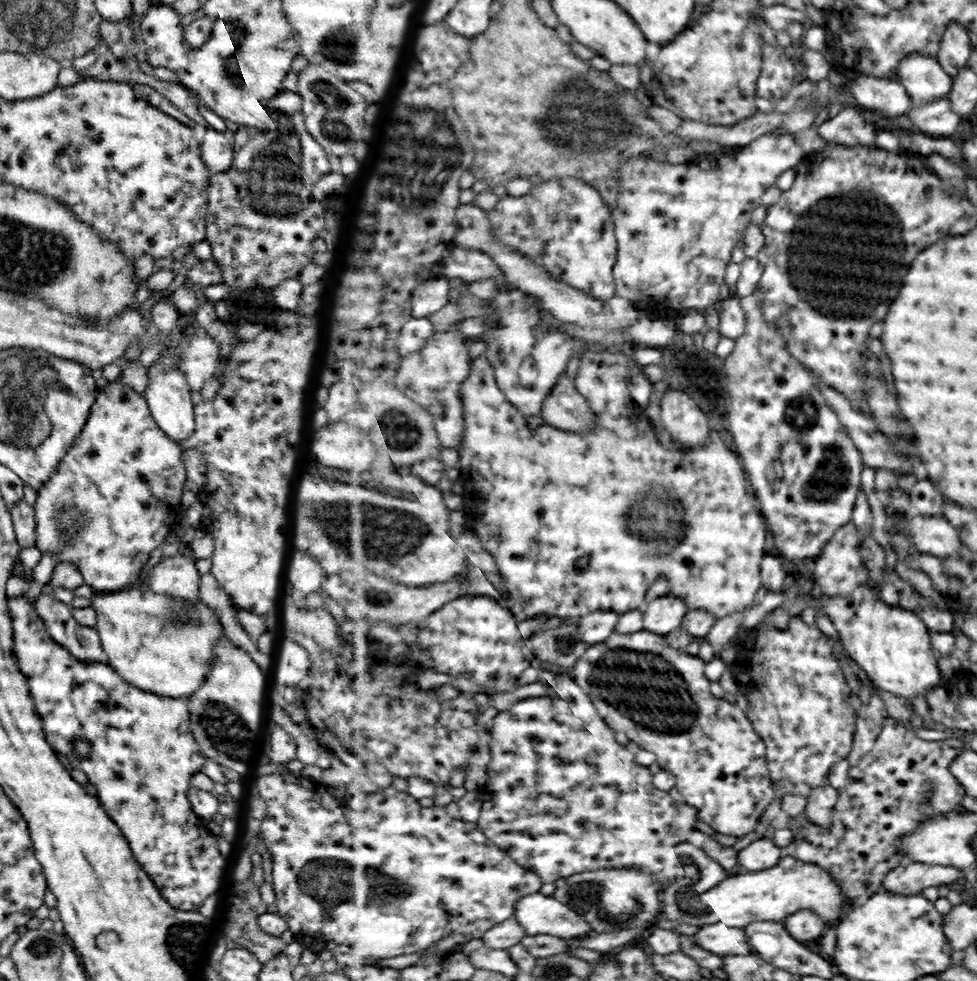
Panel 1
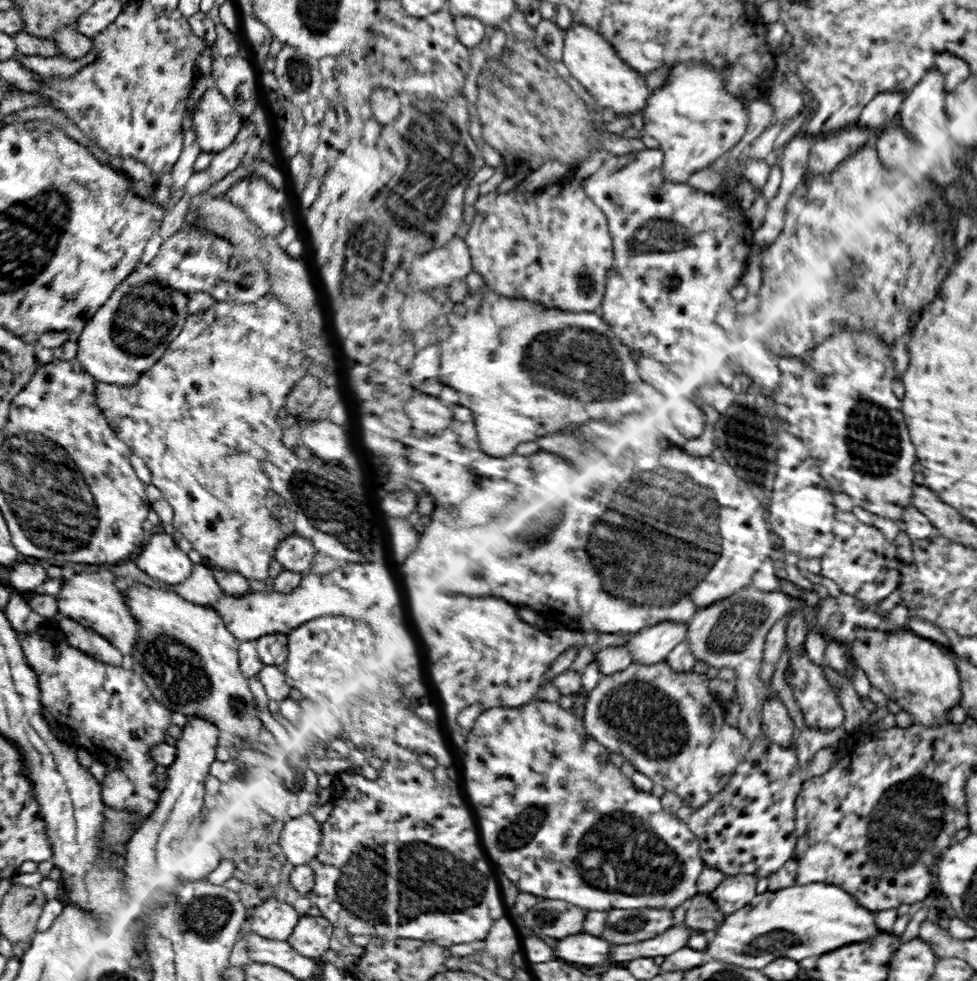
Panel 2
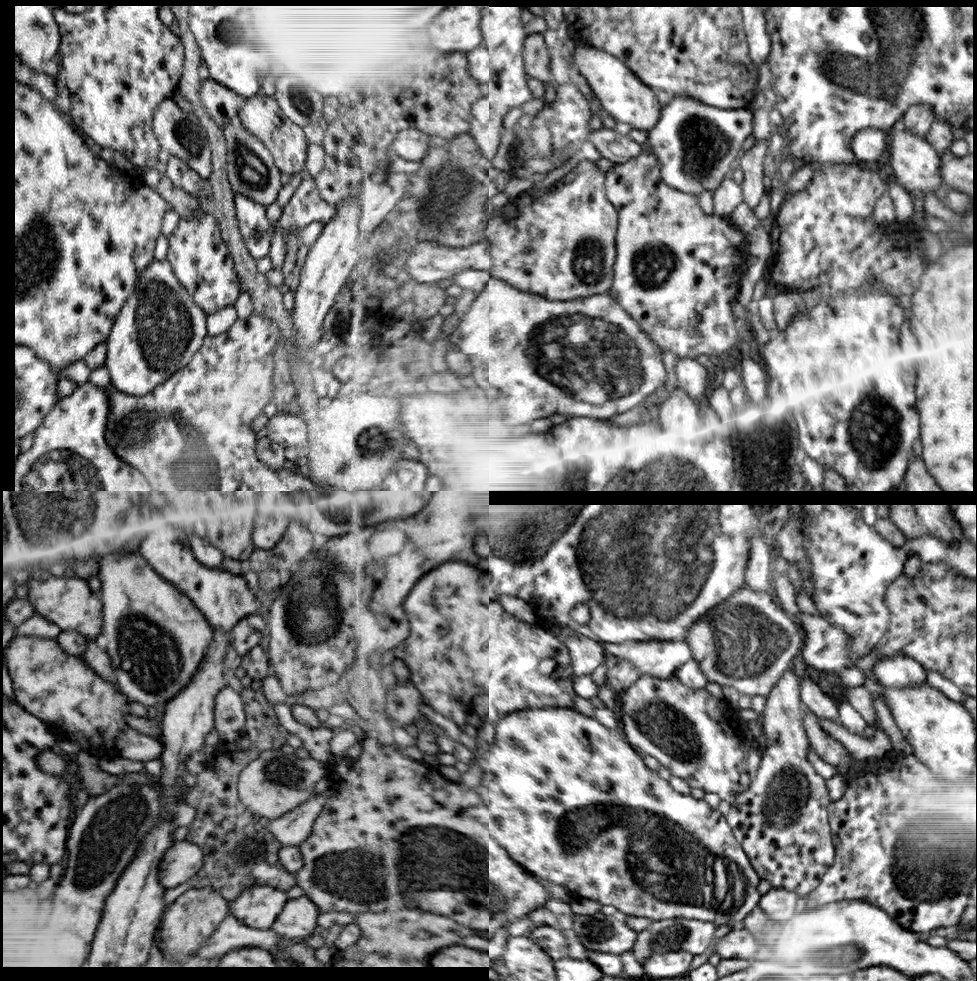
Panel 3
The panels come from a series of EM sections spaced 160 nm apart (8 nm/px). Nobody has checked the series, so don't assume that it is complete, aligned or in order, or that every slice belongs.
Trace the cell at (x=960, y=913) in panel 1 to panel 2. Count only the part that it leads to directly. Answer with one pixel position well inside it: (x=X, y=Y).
(x=914, y=966)

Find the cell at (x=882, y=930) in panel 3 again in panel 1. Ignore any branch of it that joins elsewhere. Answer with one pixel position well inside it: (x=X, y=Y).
(x=773, y=894)

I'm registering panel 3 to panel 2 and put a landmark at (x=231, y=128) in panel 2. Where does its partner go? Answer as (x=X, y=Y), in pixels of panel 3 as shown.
(x=210, y=150)

